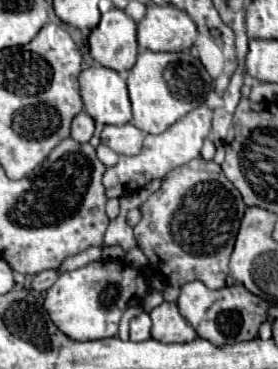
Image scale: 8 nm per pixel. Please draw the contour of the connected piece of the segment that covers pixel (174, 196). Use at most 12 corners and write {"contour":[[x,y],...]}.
{"contour":[[214,162],[174,168],[134,236],[168,284],[226,284],[246,204]]}

